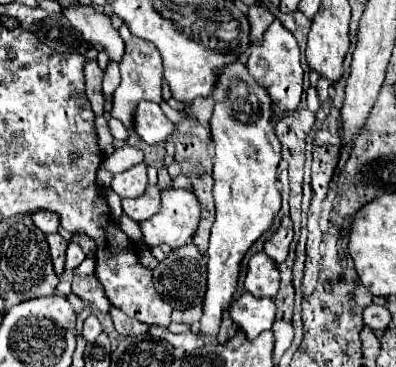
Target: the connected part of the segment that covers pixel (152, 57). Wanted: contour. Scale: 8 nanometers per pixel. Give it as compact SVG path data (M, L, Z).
M127 26L119 28L119 36L125 42L125 52L119 60L119 70L121 70L121 84L113 92L113 108L111 116L121 120L129 130L131 130L131 110L135 110L135 102L139 100L151 100L151 102L163 102L161 98L161 86L163 86L163 68L161 68L161 56L155 46L143 38L137 38L131 34Z

